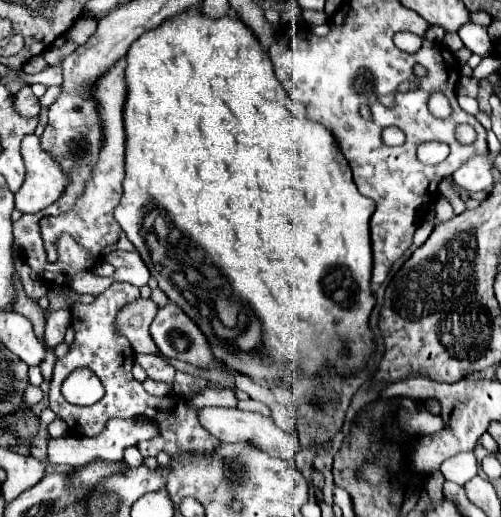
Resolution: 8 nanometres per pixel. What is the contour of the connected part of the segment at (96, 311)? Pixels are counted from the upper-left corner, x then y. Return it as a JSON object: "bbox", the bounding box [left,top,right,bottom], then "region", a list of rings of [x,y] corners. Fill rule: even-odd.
{"bbox":[49,288,219,458],"region":[[[109,288],[101,296],[97,296],[93,304],[75,304],[73,314],[71,314],[71,326],[74,328],[75,337],[67,356],[57,360],[57,364],[54,366],[51,390],[49,390],[49,408],[61,420],[65,420],[65,424],[69,426],[69,432],[73,428],[73,430],[77,430],[77,434],[83,434],[87,437],[99,434],[103,430],[105,422],[113,416],[115,418],[145,416],[159,430],[157,438],[139,442],[141,454],[145,458],[157,456],[159,452],[167,452],[171,458],[177,458],[183,454],[211,456],[217,450],[219,442],[205,428],[201,428],[199,418],[197,418],[199,410],[195,406],[189,406],[185,398],[177,398],[177,396],[157,398],[157,396],[147,394],[143,390],[141,382],[133,380],[133,376],[131,376],[133,356],[121,356],[121,352],[133,352],[133,350],[129,346],[129,340],[117,332],[115,318],[123,306],[127,306],[135,300],[139,300],[139,288],[123,288],[123,290],[111,290]],[[77,368],[89,368],[95,372],[95,376],[99,376],[99,380],[105,386],[103,400],[99,400],[93,406],[73,406],[61,396],[63,380]]]}

